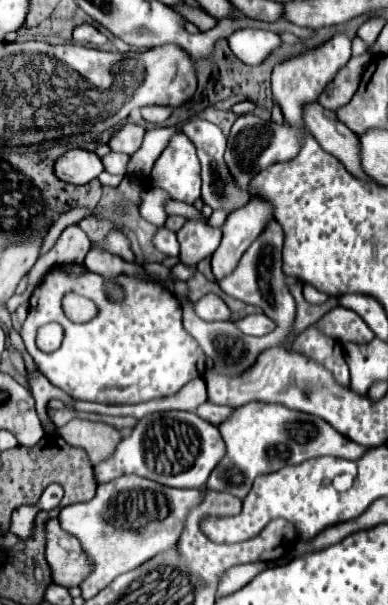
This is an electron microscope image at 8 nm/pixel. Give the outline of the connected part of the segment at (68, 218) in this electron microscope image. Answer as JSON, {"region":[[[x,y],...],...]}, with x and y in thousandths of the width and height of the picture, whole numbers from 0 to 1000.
{"region":[[[191,344],[173,352],[155,355],[126,379],[121,390],[108,403],[103,421],[116,420],[124,417],[124,413],[129,413],[129,410],[134,410],[165,377],[170,377],[175,372],[206,367],[206,364],[224,359],[227,354],[229,350],[222,345]]]}

